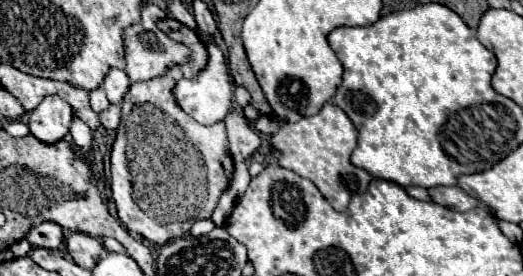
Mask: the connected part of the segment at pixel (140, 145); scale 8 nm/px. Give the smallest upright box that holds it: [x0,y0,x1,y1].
[111,19,233,245]

